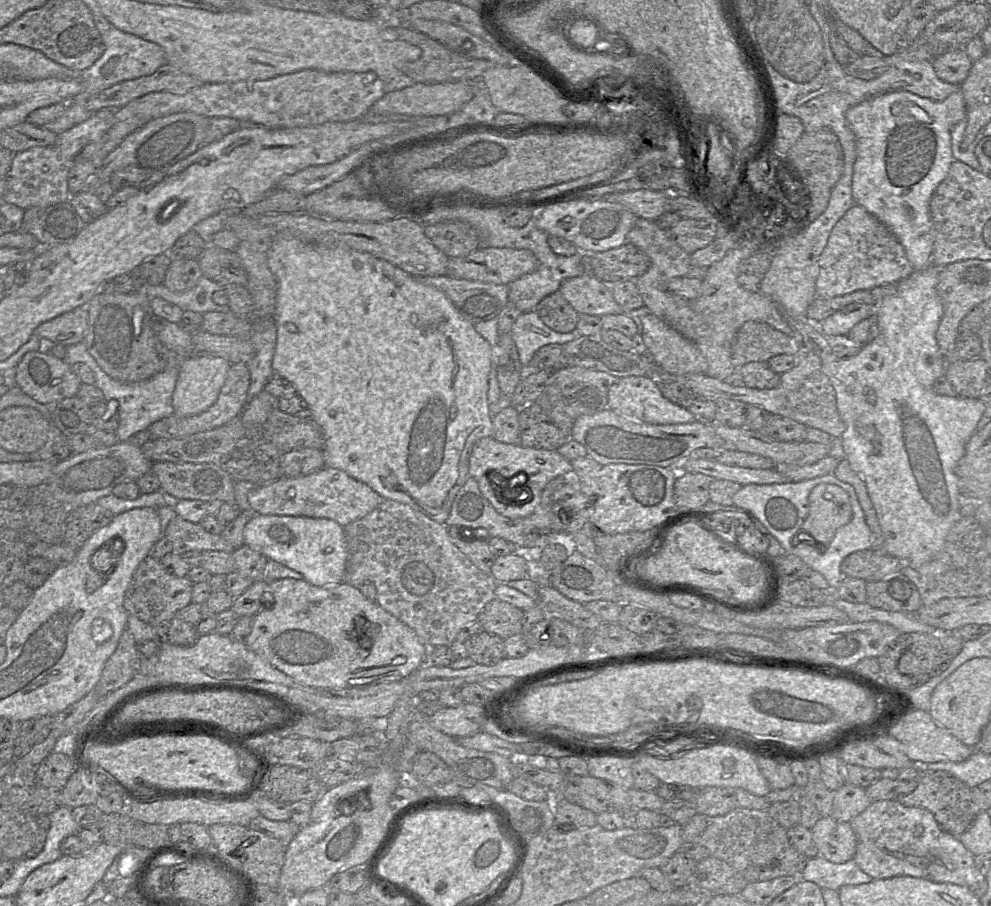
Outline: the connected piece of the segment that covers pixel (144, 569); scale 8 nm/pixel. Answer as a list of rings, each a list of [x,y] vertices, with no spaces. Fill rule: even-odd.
[[[149,555],[138,565],[124,596],[123,607],[128,615],[157,625],[161,622],[170,622],[178,610],[191,603],[193,583],[188,577],[177,577],[167,572],[156,560]]]

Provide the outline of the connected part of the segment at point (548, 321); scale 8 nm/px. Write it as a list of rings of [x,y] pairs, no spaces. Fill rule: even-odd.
[[[559,290],[544,297],[537,304],[535,311],[549,328],[559,333],[572,332],[580,315]]]

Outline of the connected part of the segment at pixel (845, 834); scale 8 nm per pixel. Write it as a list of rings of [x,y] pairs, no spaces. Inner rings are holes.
[[[831,815],[821,817],[811,828],[818,855],[833,863],[852,860],[857,850],[857,836],[849,822],[839,821]]]

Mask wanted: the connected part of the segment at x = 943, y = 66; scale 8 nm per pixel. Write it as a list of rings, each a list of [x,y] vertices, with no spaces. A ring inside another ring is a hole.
[[[964,48],[952,49],[932,60],[932,66],[940,80],[959,86],[967,78],[972,63]]]

